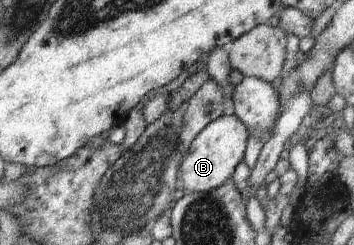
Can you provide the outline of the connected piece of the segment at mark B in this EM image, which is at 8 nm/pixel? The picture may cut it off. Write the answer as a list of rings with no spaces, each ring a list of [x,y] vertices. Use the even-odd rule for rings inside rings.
[[[223,114],[208,123],[191,141],[179,167],[179,182],[183,184],[184,190],[206,192],[230,180],[238,164],[244,160],[248,134],[246,125],[234,114]]]

